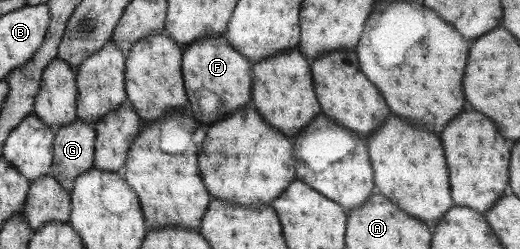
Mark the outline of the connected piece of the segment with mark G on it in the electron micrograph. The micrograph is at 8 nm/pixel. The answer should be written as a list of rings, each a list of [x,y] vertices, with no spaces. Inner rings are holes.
[[[77,118],[54,133],[48,174],[69,194],[73,179],[92,167],[95,138],[94,127]]]

